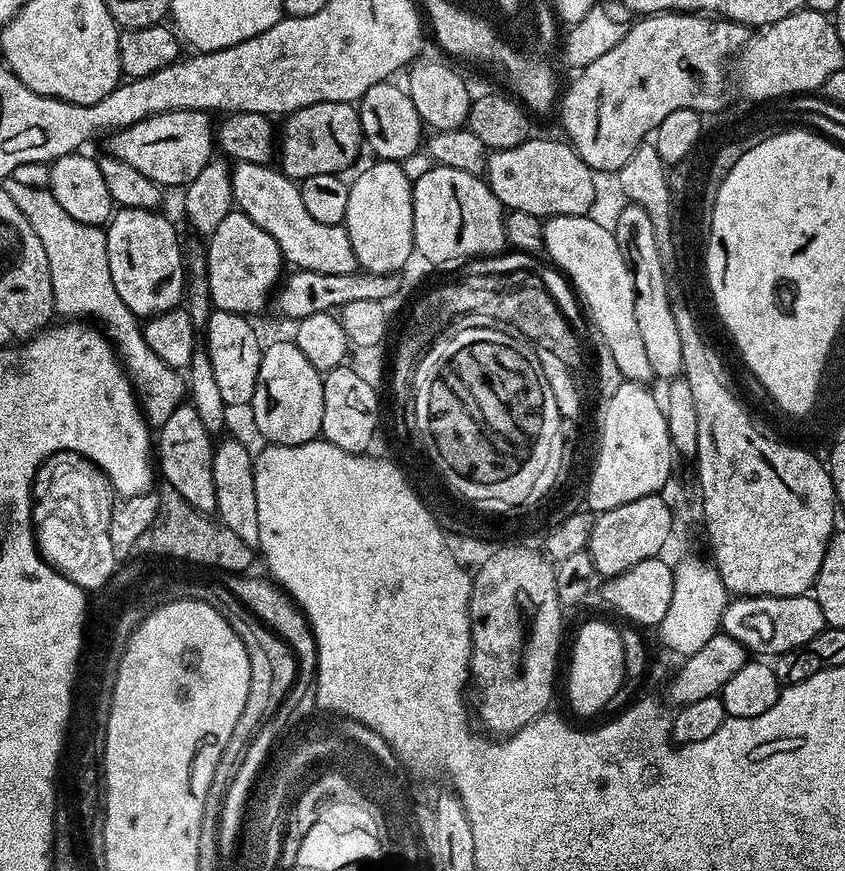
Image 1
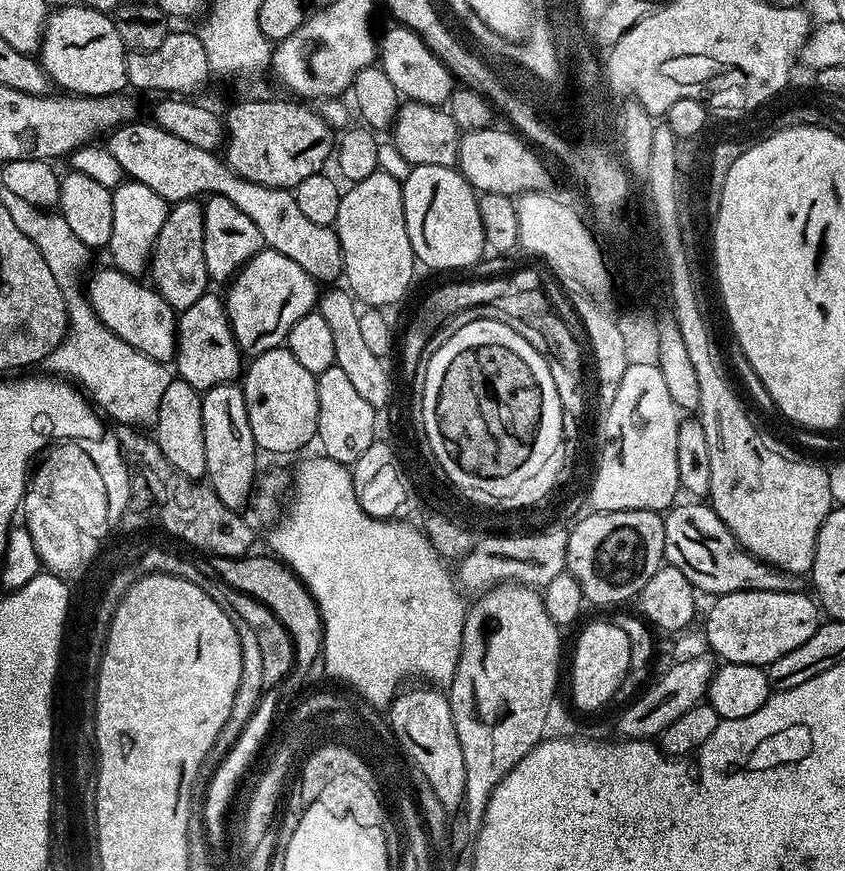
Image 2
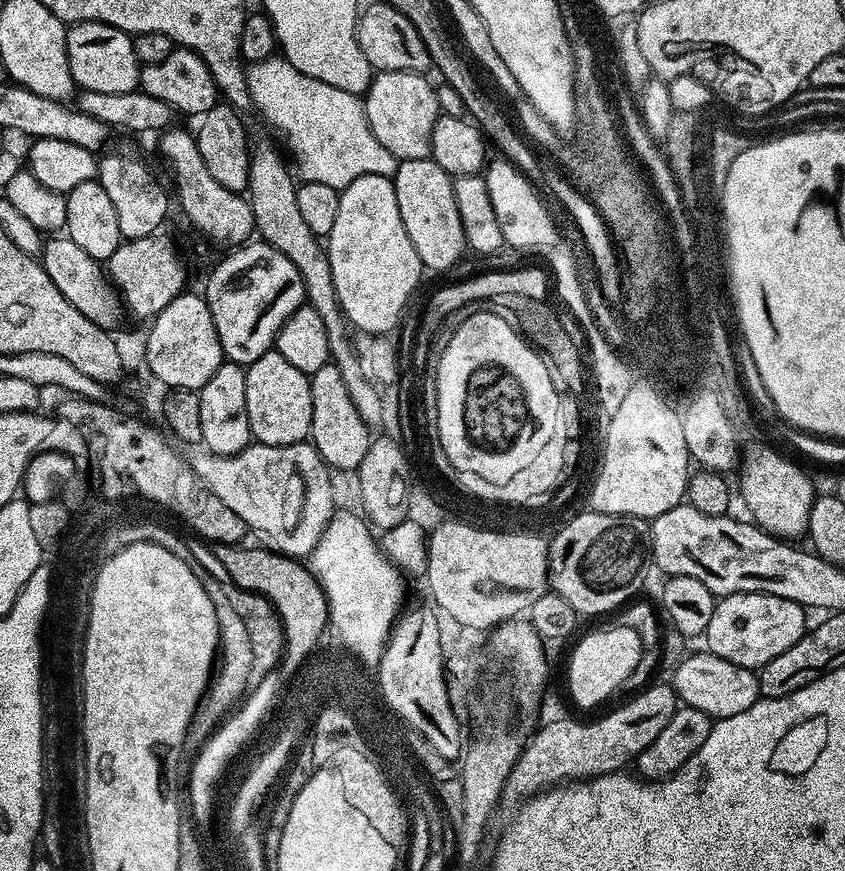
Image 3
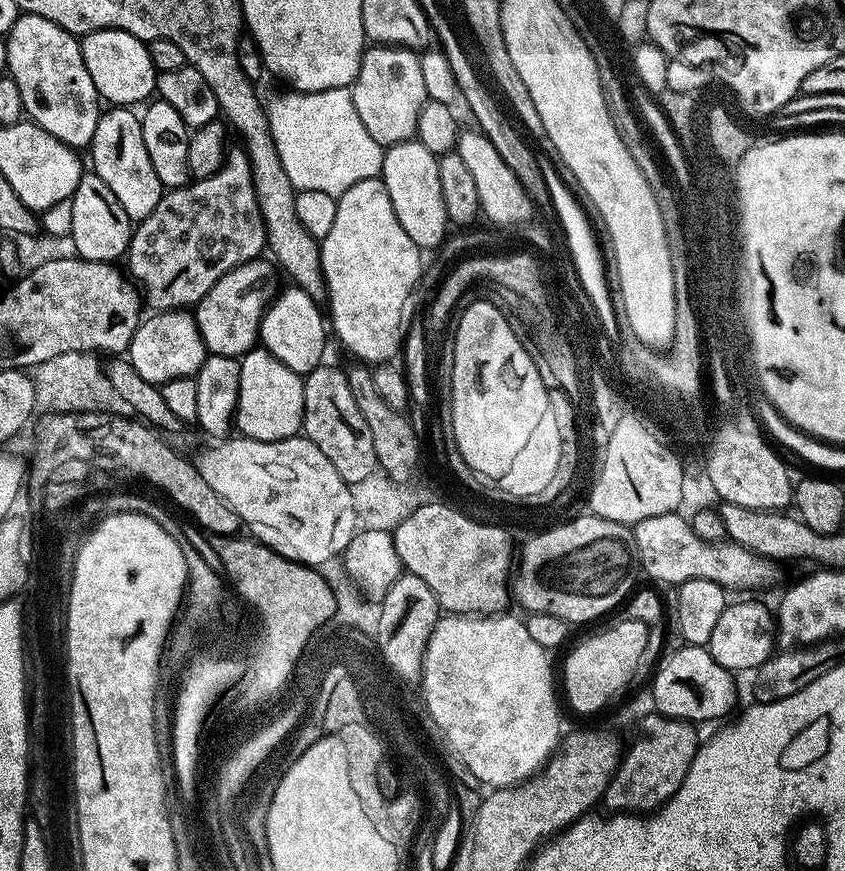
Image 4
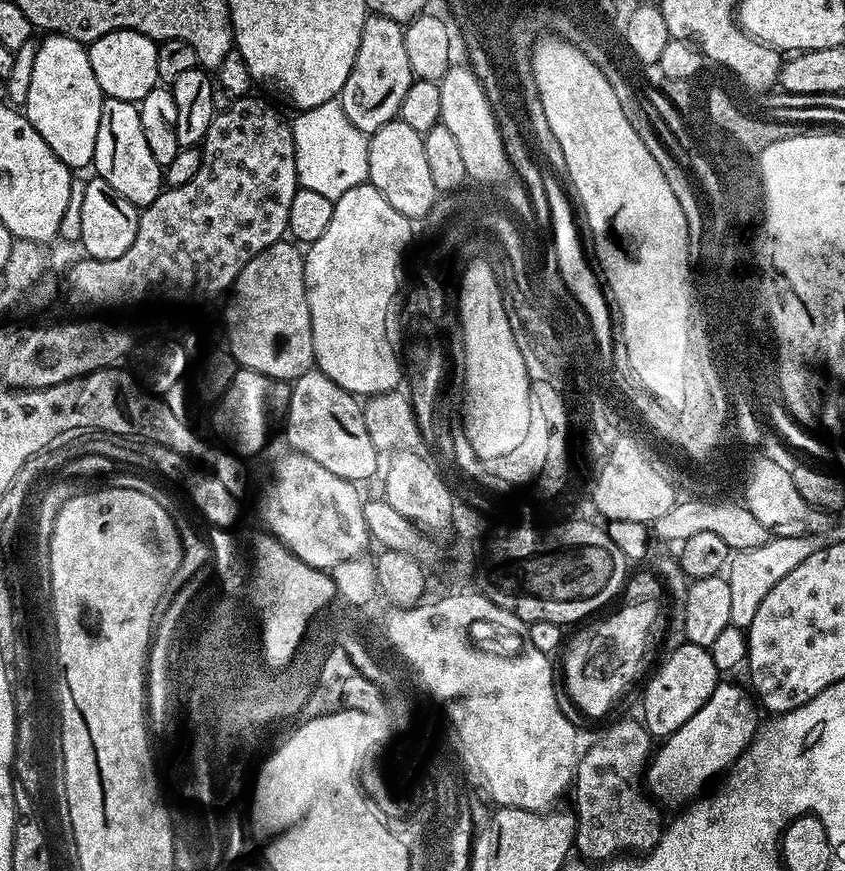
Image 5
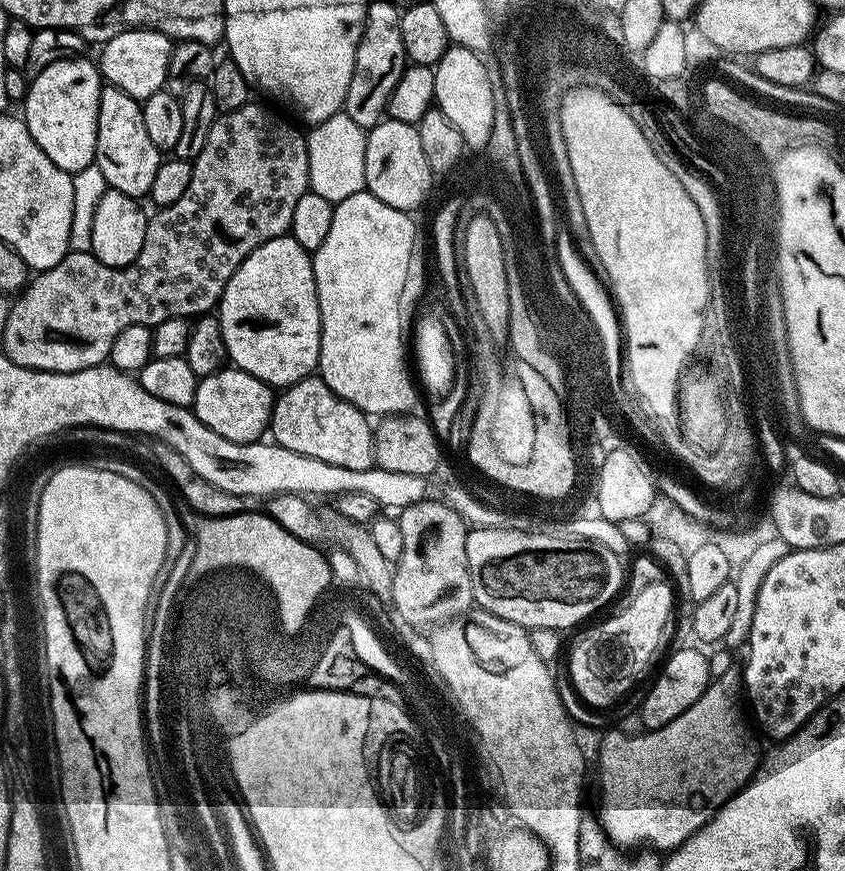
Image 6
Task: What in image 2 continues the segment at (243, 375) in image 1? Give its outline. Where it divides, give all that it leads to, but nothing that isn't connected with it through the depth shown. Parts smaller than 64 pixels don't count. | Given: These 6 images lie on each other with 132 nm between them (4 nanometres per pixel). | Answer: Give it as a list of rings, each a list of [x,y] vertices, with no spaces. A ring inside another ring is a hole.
[[[204,292],[202,298],[194,302],[194,306],[179,313],[176,321],[174,368],[179,379],[190,382],[190,386],[198,390],[207,390],[219,384],[231,384],[242,372],[242,353],[232,333],[228,312],[224,309],[223,299],[219,295],[216,297],[214,292]]]

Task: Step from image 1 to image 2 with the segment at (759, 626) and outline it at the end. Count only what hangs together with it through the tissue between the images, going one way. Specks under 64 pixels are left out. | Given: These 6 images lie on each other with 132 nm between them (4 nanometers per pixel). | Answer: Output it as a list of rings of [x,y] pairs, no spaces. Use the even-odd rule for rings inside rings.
[[[731,592],[715,597],[704,620],[704,636],[713,648],[711,651],[730,664],[761,666],[772,664],[782,654],[790,654],[794,646],[802,646],[822,623],[819,603],[802,592]]]

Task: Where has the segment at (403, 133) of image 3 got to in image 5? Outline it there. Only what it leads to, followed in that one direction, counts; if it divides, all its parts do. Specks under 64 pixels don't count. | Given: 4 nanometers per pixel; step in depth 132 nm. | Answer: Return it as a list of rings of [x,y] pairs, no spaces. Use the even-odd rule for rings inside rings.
[[[365,15],[358,54],[350,78],[346,78],[346,86],[342,86],[338,97],[346,118],[365,134],[377,132],[399,117],[402,98],[406,98],[406,90],[410,90],[413,79],[402,25],[385,16]]]

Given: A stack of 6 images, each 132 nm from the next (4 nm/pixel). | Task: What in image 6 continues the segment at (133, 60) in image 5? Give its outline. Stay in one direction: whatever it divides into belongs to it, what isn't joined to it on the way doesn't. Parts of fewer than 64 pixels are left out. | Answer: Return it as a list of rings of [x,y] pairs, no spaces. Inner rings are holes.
[[[129,28],[127,32],[103,41],[98,59],[100,75],[113,88],[121,88],[135,100],[143,102],[150,94],[161,91],[168,78],[174,44],[169,37],[150,28]]]

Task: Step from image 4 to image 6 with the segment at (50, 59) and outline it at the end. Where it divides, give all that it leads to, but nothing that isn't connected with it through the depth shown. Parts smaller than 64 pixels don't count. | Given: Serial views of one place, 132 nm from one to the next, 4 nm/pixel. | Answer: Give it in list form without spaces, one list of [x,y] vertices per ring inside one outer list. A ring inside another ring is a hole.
[[[69,58],[59,60],[46,66],[41,72],[31,77],[28,96],[22,102],[22,119],[30,130],[32,140],[38,142],[40,149],[62,170],[73,174],[83,168],[93,167],[96,158],[96,139],[98,138],[98,106],[100,105],[100,89],[102,77],[99,67],[88,58]]]

